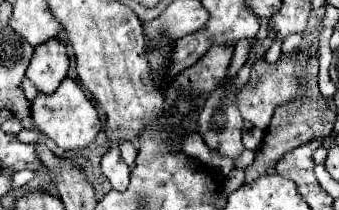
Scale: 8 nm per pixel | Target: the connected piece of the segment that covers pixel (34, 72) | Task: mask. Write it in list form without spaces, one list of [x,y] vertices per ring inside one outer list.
[[[49,38],[47,42],[35,48],[31,64],[27,68],[27,78],[39,88],[39,92],[51,94],[67,76],[67,70],[69,56],[65,44],[57,38]]]

